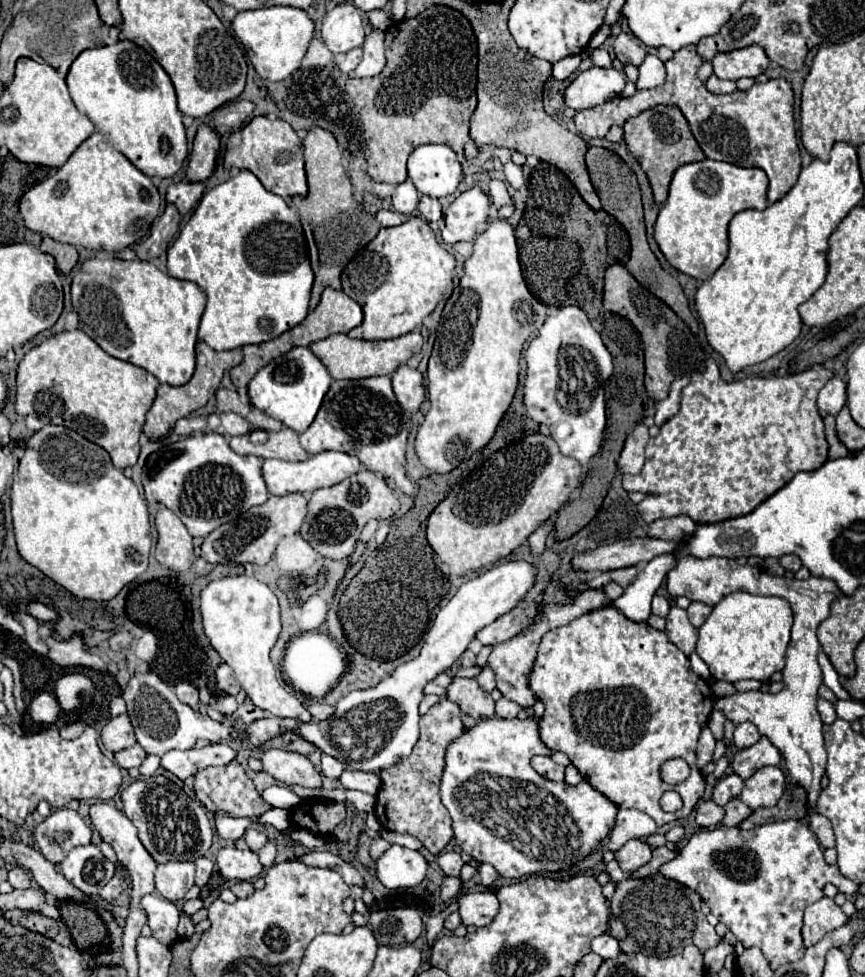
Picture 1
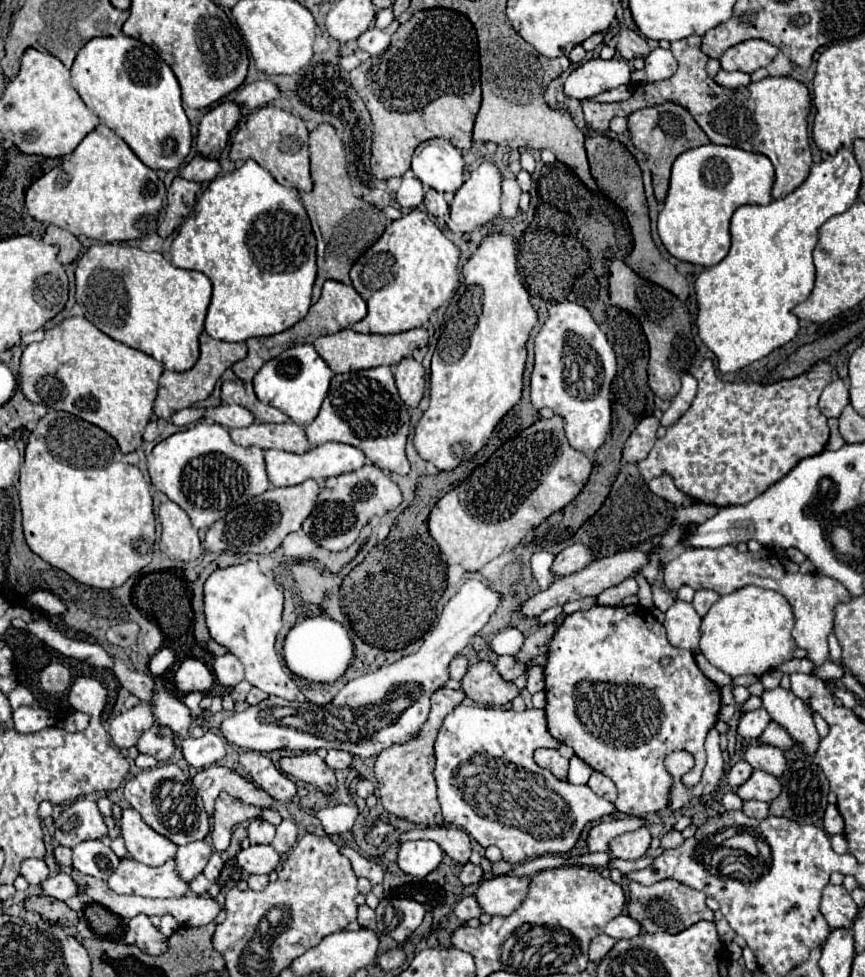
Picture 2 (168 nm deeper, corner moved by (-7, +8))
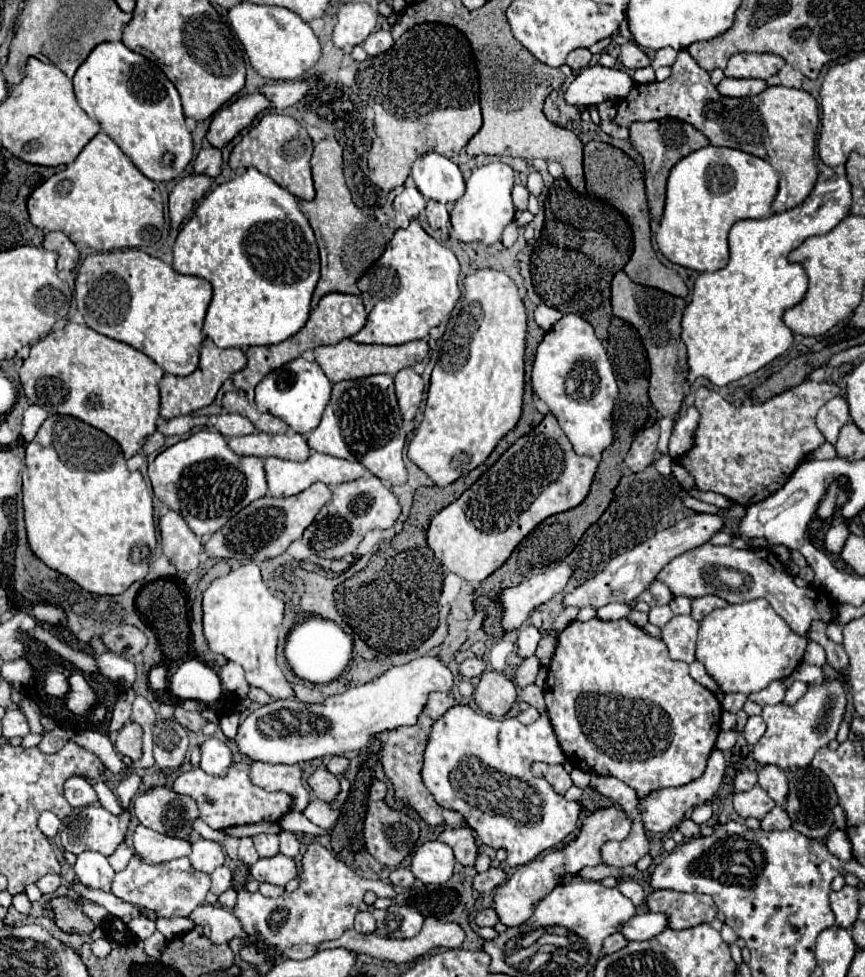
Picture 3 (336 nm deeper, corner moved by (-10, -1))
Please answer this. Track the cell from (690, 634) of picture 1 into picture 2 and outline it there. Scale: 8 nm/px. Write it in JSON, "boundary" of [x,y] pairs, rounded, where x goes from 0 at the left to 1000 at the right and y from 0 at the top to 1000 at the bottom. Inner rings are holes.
{"boundary":[[[782,614],[768,633],[768,643],[772,647],[775,659],[779,663],[805,667],[809,655],[809,637],[812,633],[805,628],[800,618]]]}

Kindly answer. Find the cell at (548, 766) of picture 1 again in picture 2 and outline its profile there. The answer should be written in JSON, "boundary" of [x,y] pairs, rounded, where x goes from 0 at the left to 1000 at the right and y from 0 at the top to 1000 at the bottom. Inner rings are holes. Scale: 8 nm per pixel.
{"boundary":[[[624,766],[624,768],[617,770],[617,778],[620,778],[622,784],[634,786],[645,798],[654,798],[654,794],[657,794],[657,778],[645,768]]]}

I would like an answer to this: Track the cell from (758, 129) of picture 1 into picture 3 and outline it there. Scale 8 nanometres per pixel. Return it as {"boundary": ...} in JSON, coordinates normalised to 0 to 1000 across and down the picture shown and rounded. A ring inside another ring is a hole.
{"boundary":[[[787,50],[778,64],[778,75],[766,85],[734,87],[729,95],[716,103],[711,126],[727,130],[734,124],[755,124],[780,120],[808,132],[827,150],[845,150],[866,159],[880,161],[894,169],[903,179],[901,198],[894,206],[894,216],[903,218],[928,208],[945,185],[945,169],[940,150],[947,128],[945,103],[928,91],[912,91],[905,87],[887,89],[880,97],[845,101],[831,97],[820,83],[820,75],[806,67],[794,50]]]}

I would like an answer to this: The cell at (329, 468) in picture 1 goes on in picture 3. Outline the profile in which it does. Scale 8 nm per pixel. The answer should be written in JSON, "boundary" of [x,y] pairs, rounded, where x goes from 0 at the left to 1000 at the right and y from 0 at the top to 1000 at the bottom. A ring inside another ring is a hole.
{"boundary":[[[362,464],[350,474],[329,472],[329,470],[320,470],[320,468],[309,468],[306,470],[306,484],[309,484],[311,505],[316,509],[336,509],[336,507],[343,507],[343,505],[353,503],[355,498],[360,498],[366,492],[376,494],[379,498],[385,498],[385,496],[392,496],[392,494],[399,494],[399,492],[417,490],[422,486],[422,478],[415,472],[401,472],[401,470],[392,470],[392,468],[385,468],[385,466]]]}

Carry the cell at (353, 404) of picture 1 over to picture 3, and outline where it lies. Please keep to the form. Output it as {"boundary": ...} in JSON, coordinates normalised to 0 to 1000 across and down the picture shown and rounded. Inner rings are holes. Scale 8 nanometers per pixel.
{"boundary":[[[429,384],[410,390],[387,392],[383,410],[376,417],[369,437],[355,445],[355,455],[369,464],[403,472],[410,470],[420,474],[434,488],[450,492],[452,496],[466,496],[471,492],[471,480],[466,474],[468,441],[454,398],[454,386]]]}

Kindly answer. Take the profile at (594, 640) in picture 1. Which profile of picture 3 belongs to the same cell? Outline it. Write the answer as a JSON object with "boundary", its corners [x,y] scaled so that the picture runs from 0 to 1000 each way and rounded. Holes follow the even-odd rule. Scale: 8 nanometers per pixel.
{"boundary":[[[727,634],[662,636],[646,648],[635,679],[630,722],[655,779],[676,791],[713,795],[732,806],[739,818],[760,808],[787,806],[808,797],[831,752],[834,720],[829,711],[799,695],[794,679],[773,675],[766,654],[748,650]]]}

